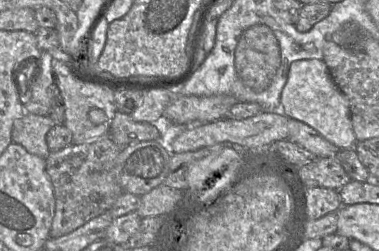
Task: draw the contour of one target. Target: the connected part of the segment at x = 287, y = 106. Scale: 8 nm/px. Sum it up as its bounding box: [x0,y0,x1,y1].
[281,60,357,149]

